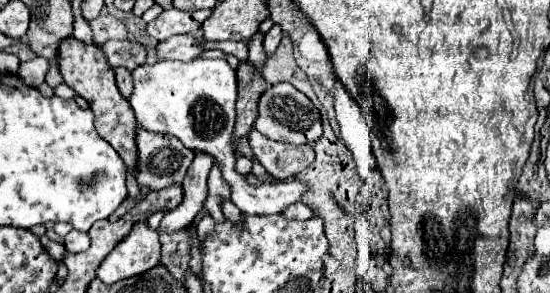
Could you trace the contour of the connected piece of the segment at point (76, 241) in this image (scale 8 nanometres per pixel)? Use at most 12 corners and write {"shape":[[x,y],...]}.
{"shape":[[73,229],[65,237],[71,253],[89,249],[89,235]]}

